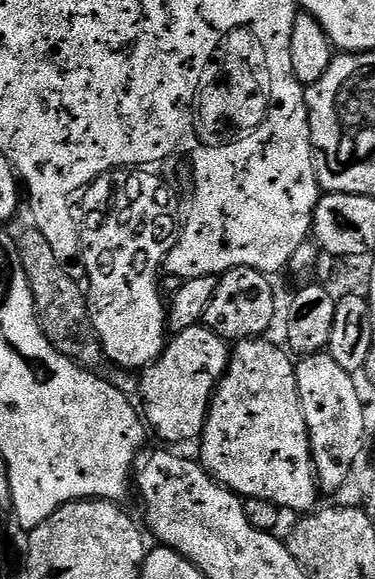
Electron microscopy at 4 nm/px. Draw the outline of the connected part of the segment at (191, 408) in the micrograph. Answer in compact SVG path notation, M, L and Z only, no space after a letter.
M204 325L184 329L177 332L167 342L162 350L162 355L156 362L150 364L141 372L142 375L142 403L140 411L148 424L149 430L154 431L163 439L163 444L186 443L189 439L197 440L206 427L206 415L210 411L210 401L218 389L222 377L226 373L226 367L230 363L231 344L220 338L212 329Z

